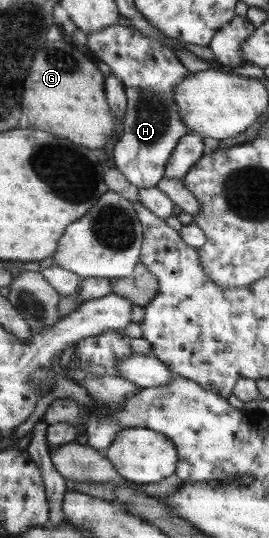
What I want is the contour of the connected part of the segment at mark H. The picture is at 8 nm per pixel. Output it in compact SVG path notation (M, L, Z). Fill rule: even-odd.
M109 26L87 34L86 46L97 60L109 66L124 88L126 109L110 165L123 174L132 189L153 188L164 177L165 164L179 138L189 132L174 102L174 89L187 77L187 70L169 47L144 37L131 26Z

